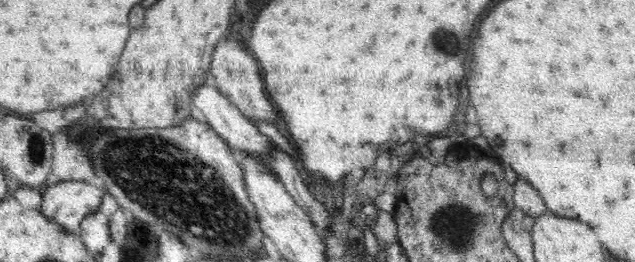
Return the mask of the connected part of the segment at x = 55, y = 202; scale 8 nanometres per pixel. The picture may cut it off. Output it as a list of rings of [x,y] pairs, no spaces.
[[[60,181],[42,194],[39,210],[69,233],[79,231],[83,218],[97,212],[105,191],[90,182]]]

